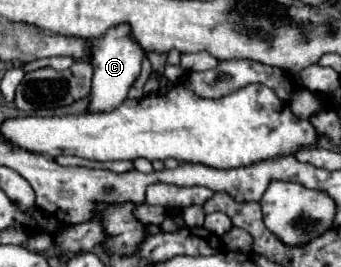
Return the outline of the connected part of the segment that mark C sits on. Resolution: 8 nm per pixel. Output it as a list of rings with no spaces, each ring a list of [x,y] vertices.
[[[120,22],[100,38],[86,40],[86,48],[90,48],[90,64],[94,66],[94,78],[92,78],[92,92],[90,92],[90,106],[88,110],[114,110],[118,104],[126,100],[126,94],[134,80],[140,74],[144,50],[134,40],[132,28],[126,22]]]

